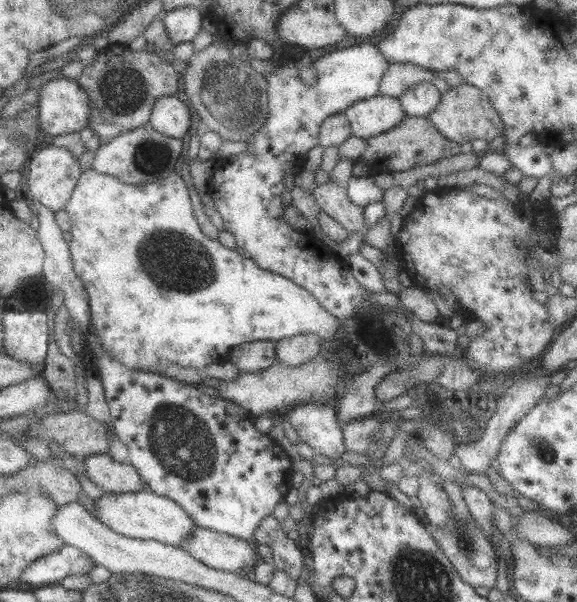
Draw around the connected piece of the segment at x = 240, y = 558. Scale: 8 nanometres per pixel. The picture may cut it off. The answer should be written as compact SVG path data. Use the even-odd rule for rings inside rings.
M196 527L178 548L199 563L225 572L238 572L243 567L255 567L258 562L254 542L243 541L224 533Z

